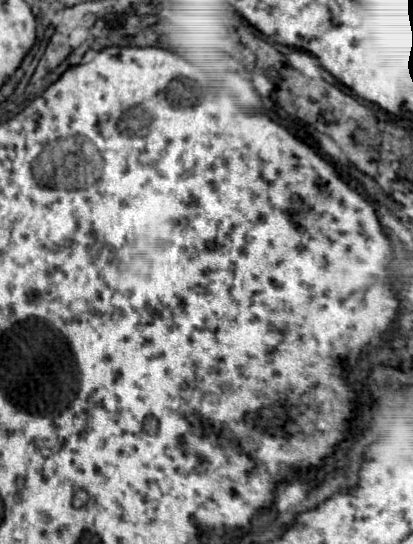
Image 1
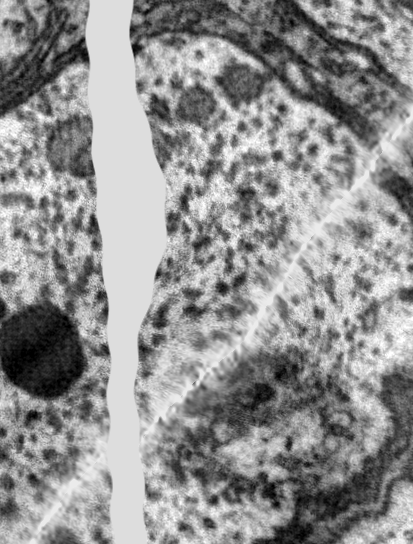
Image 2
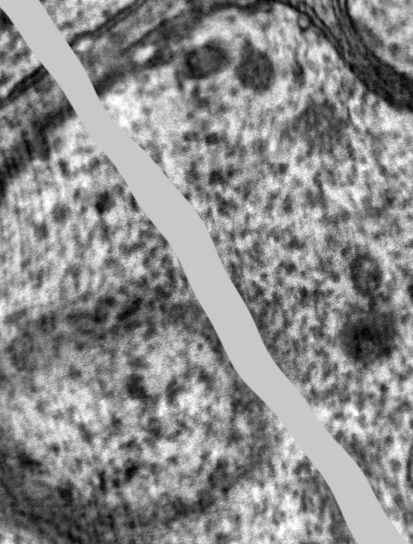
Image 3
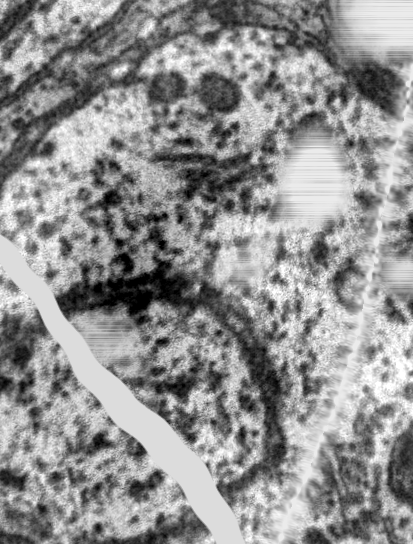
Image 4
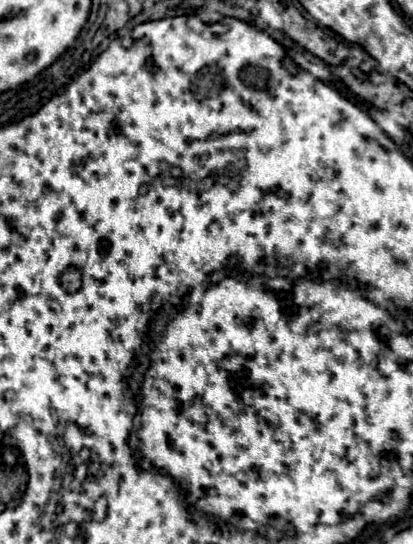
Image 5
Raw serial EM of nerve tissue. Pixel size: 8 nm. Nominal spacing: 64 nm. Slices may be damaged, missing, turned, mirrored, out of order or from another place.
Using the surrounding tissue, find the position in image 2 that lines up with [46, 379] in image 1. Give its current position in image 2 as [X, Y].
[49, 363]

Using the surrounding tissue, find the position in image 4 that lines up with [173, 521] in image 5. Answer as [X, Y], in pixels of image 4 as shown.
[246, 526]

